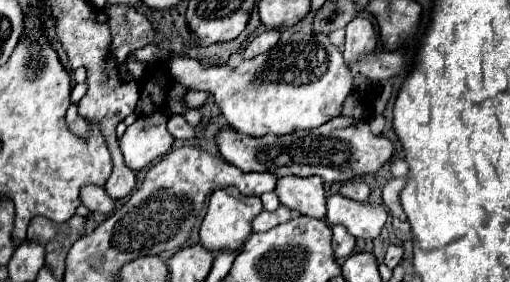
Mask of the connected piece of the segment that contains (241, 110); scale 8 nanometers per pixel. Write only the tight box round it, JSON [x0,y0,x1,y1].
[167,33,353,137]

